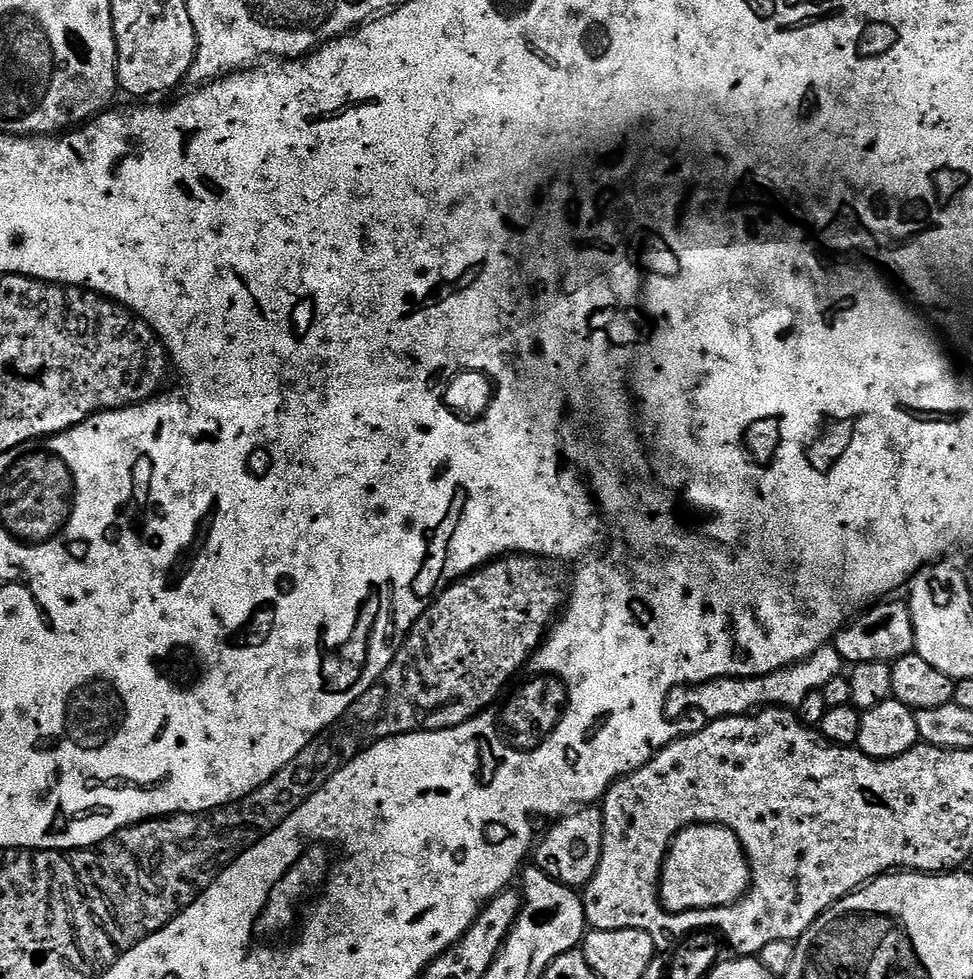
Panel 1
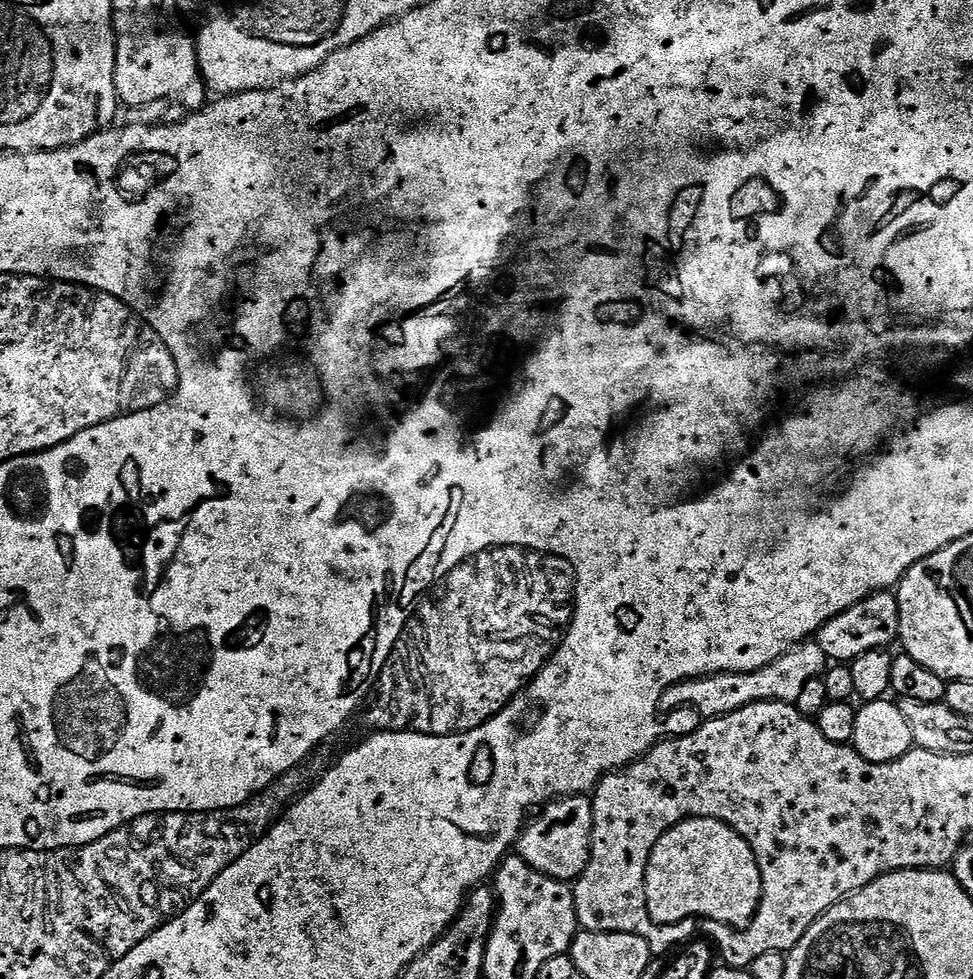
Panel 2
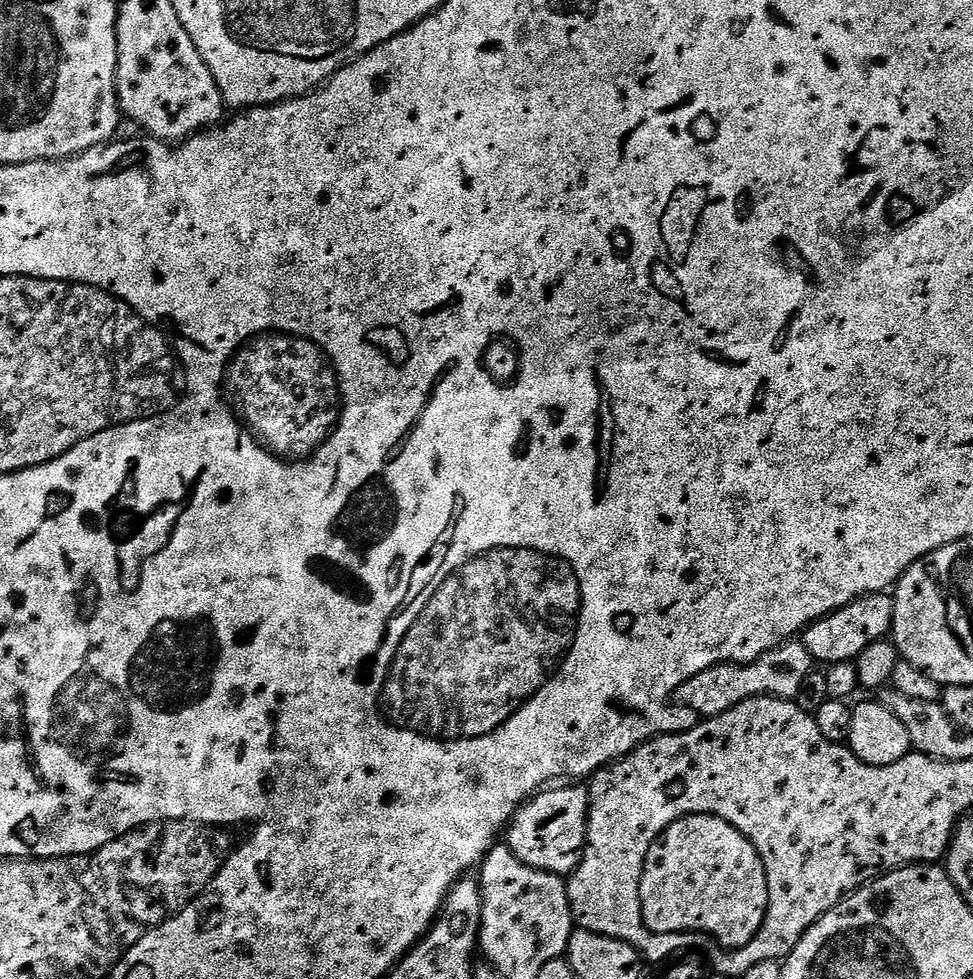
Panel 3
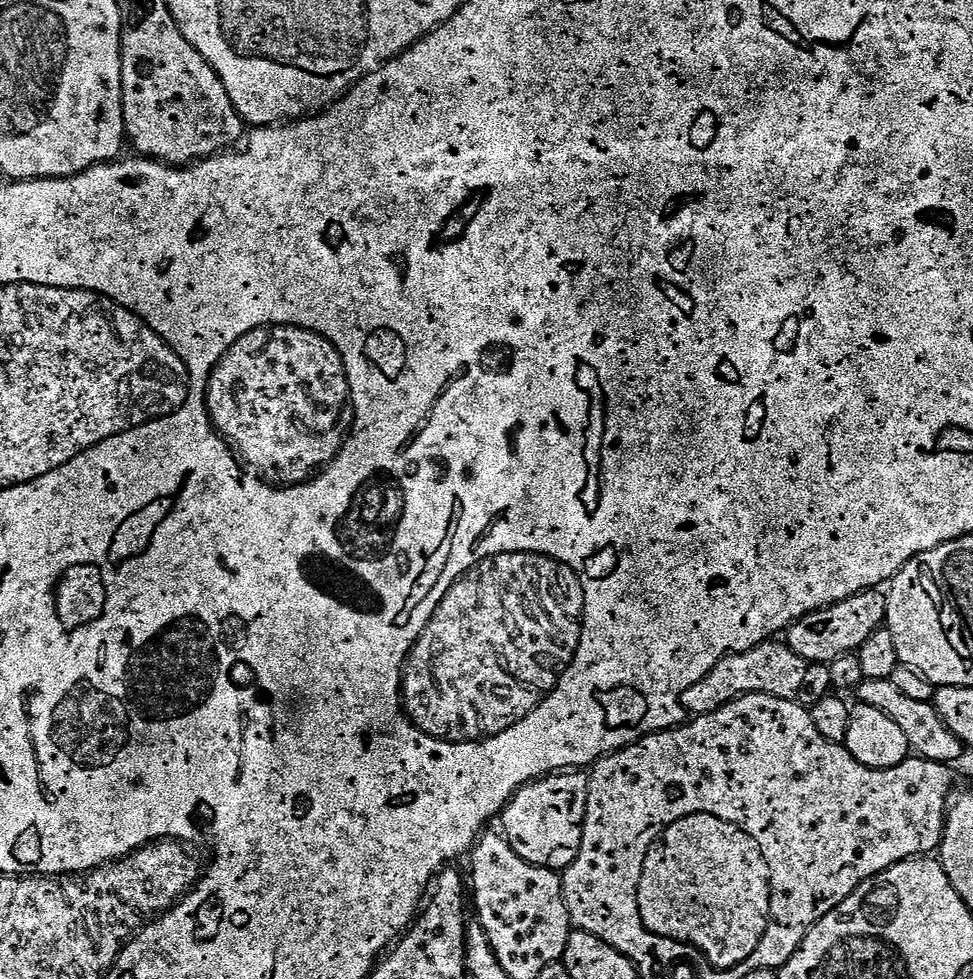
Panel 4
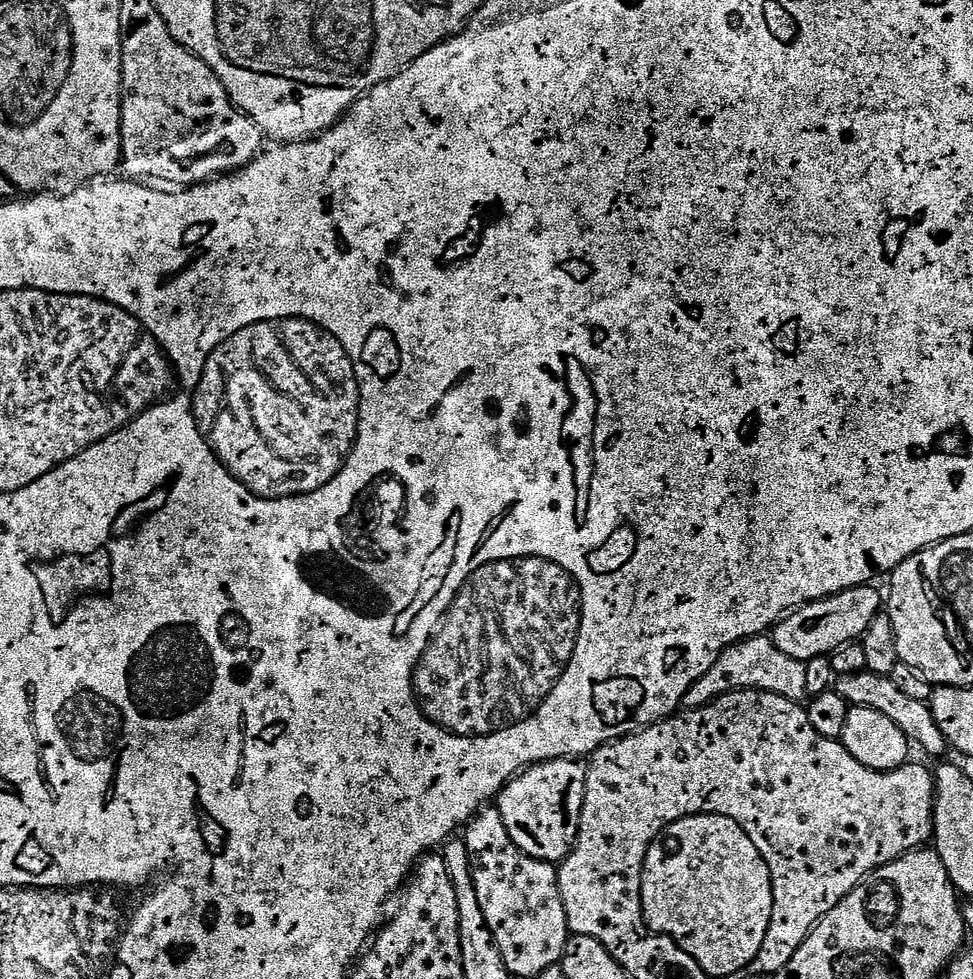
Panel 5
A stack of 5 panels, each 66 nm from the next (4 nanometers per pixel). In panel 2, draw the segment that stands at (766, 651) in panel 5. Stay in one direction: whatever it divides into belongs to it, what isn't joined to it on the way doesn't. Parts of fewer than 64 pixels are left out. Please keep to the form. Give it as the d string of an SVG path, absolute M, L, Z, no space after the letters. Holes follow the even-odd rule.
M814 640L797 645L795 650L781 656L766 667L754 672L722 672L713 673L707 677L697 677L666 689L659 699L659 713L666 714L680 706L696 708L705 719L716 719L731 713L728 704L734 704L734 709L744 708L748 704L765 699L783 699L799 701L808 680L821 677L828 668L828 659L820 644Z

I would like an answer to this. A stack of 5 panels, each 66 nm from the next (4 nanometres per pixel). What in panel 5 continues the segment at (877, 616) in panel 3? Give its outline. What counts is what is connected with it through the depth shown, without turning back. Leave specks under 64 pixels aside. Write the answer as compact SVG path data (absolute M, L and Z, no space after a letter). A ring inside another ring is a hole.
M859 584L845 592L804 604L789 612L779 624L771 629L770 637L778 650L798 660L812 662L817 656L827 657L843 645L859 641L864 631L882 612L882 592L872 584Z

